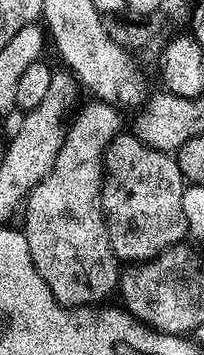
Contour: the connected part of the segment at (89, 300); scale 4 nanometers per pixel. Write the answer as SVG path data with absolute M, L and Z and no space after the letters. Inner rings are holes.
M93 104L70 121L64 134L64 145L50 171L28 194L23 210L22 232L30 259L56 301L69 307L105 302L102 300L119 290L122 272L119 258L110 247L108 225L100 207L104 148L121 132L122 125L111 104ZM77 287L90 289L90 294L79 297L75 293Z

